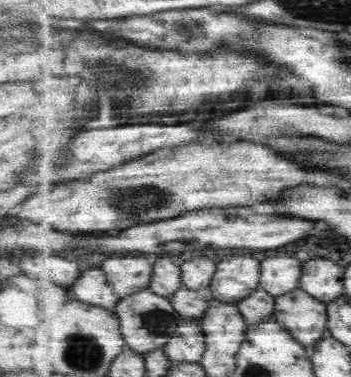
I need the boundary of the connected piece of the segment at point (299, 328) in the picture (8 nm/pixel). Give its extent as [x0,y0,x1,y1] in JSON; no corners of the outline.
[275,283,329,351]

